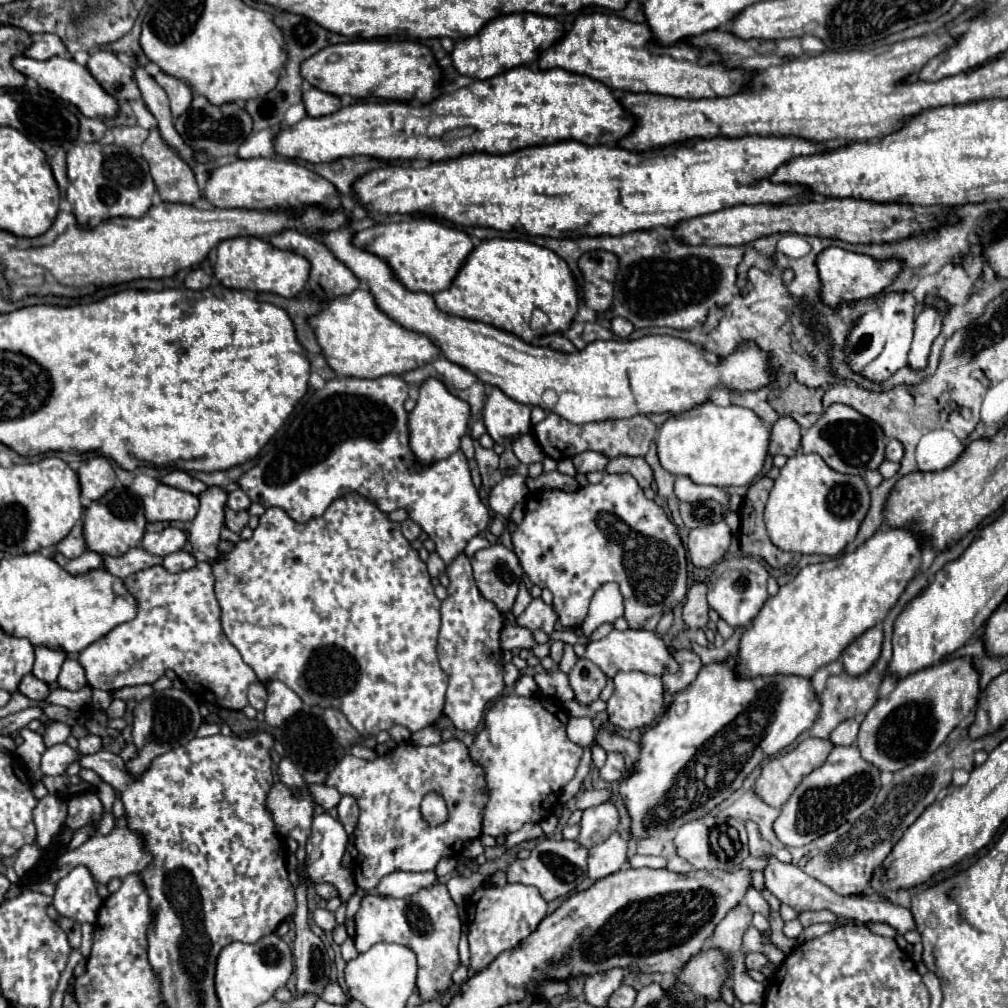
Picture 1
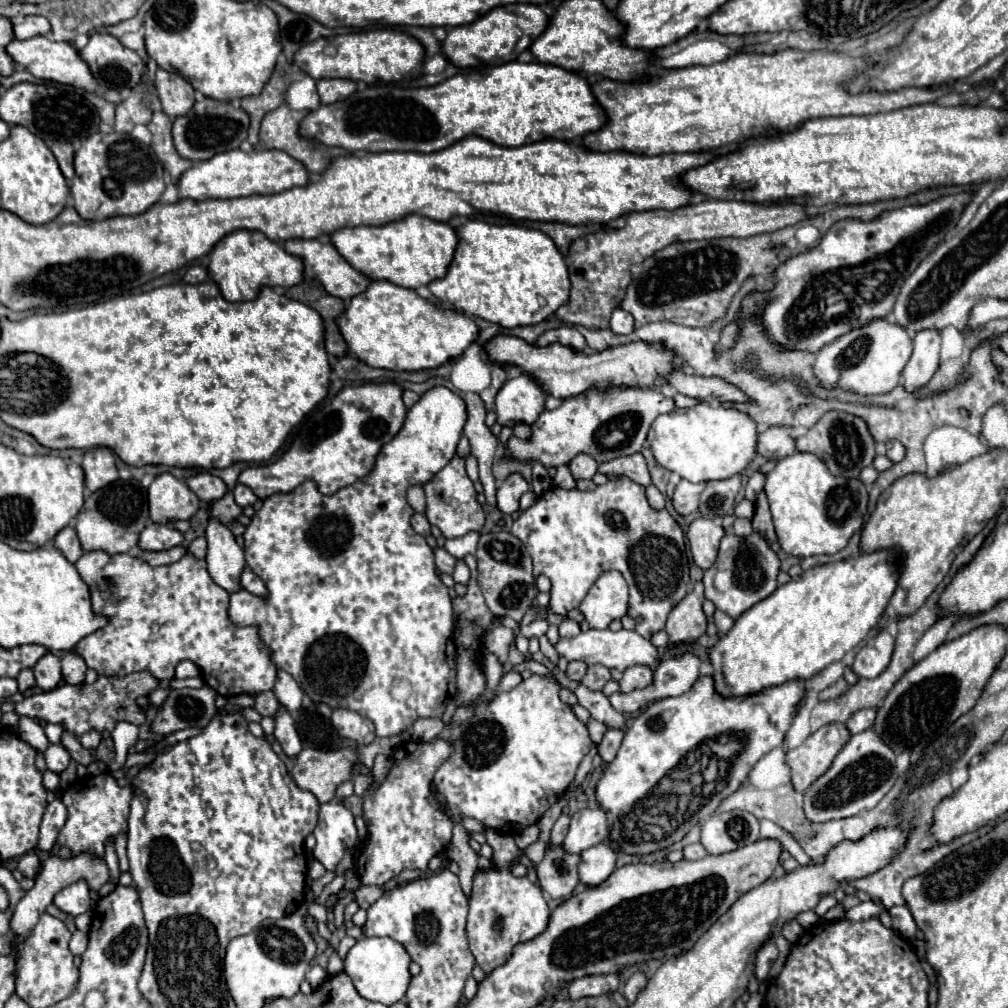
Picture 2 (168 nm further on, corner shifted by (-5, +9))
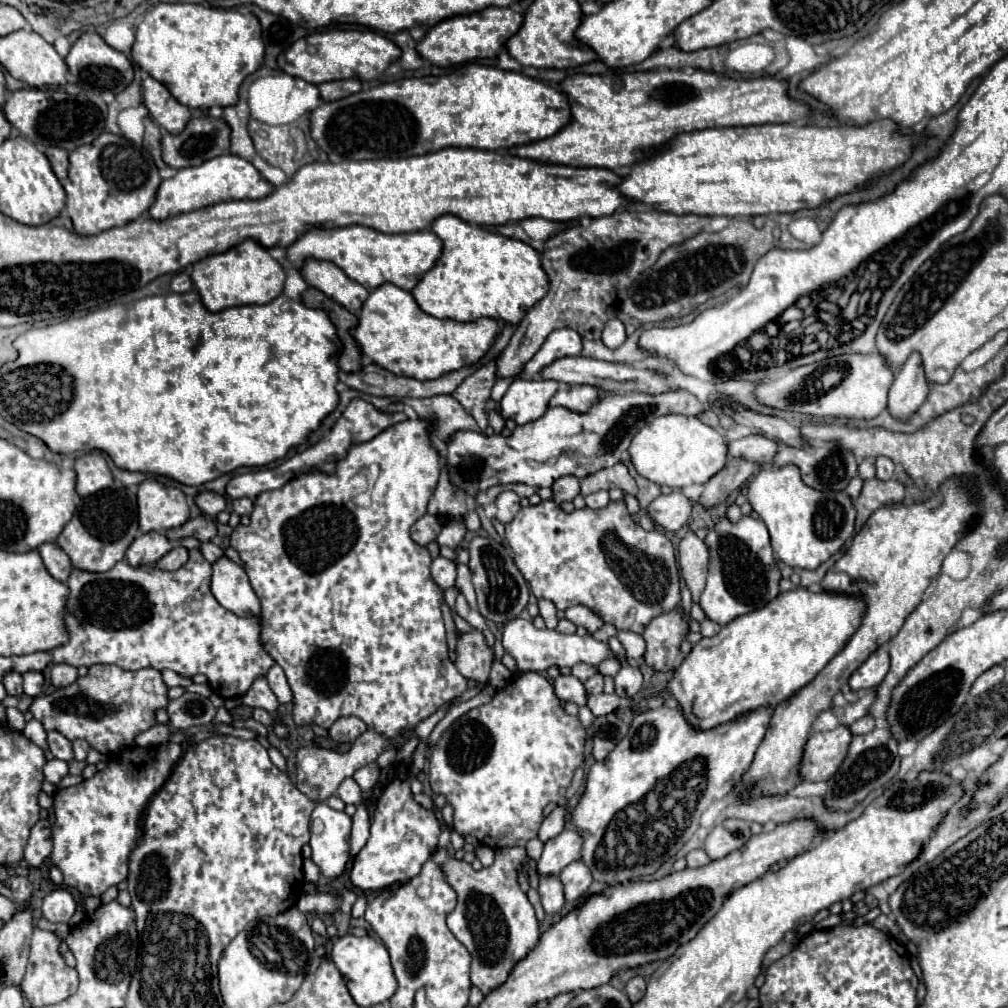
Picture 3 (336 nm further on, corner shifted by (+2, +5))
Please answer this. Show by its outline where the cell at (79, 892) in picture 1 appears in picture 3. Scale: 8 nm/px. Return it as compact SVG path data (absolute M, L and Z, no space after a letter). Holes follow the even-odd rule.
M63 888L53 890L43 900L43 916L49 922L69 922L71 916L75 914L75 908L77 908L75 898L71 896L69 890Z

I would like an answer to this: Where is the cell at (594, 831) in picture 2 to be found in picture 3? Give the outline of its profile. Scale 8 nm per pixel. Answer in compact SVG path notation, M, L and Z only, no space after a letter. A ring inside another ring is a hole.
M565 828L559 836L545 842L545 850L537 860L539 874L559 874L567 864L581 858L581 834Z

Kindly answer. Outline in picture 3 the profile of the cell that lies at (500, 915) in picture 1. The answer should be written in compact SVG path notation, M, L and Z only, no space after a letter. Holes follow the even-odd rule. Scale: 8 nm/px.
M521 846L497 848L495 862L479 872L463 860L449 858L445 850L433 852L431 858L443 868L443 872L447 872L447 882L457 892L457 906L447 916L447 926L473 958L471 984L483 994L489 994L507 980L513 964L535 948L539 940L535 910L527 900L527 894L517 884L517 868L527 858L527 852Z

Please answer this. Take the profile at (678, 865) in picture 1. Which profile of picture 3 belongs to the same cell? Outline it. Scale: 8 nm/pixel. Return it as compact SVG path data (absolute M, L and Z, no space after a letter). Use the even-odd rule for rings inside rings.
M691 850L691 852L685 856L685 860L687 860L687 866L689 866L689 868L699 868L699 866L705 866L705 864L711 862L711 858L709 858L703 850Z

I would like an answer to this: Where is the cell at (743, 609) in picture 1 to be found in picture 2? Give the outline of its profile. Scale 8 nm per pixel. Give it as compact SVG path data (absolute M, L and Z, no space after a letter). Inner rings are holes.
M752 532L746 538L726 534L720 542L718 560L710 570L704 572L702 582L706 588L706 598L712 600L718 610L736 620L742 612L752 608L756 602L768 598L778 588L778 572L780 560L762 536L762 532Z

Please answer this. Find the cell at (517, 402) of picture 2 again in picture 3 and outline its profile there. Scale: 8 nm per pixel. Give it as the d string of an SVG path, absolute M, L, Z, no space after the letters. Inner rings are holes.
M515 380L501 398L503 420L527 424L547 410L549 398L557 392L555 380Z

